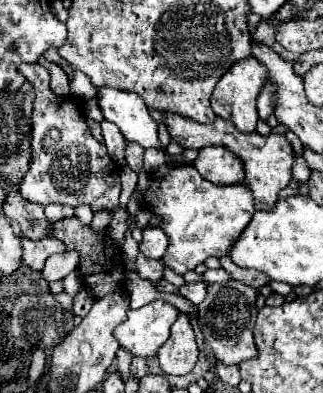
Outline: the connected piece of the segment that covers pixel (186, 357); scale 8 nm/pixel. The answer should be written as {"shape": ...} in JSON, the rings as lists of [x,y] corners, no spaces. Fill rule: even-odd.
{"shape":[[[180,312],[176,324],[172,326],[172,334],[168,342],[158,352],[160,368],[166,374],[182,376],[194,368],[196,358],[198,358],[198,346],[196,346],[196,338],[194,338],[190,320],[186,314]]]}

